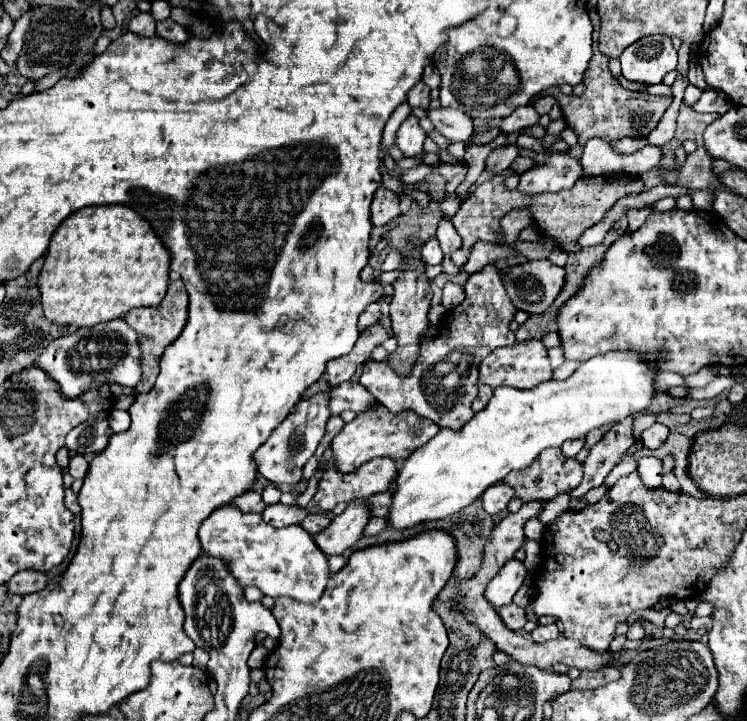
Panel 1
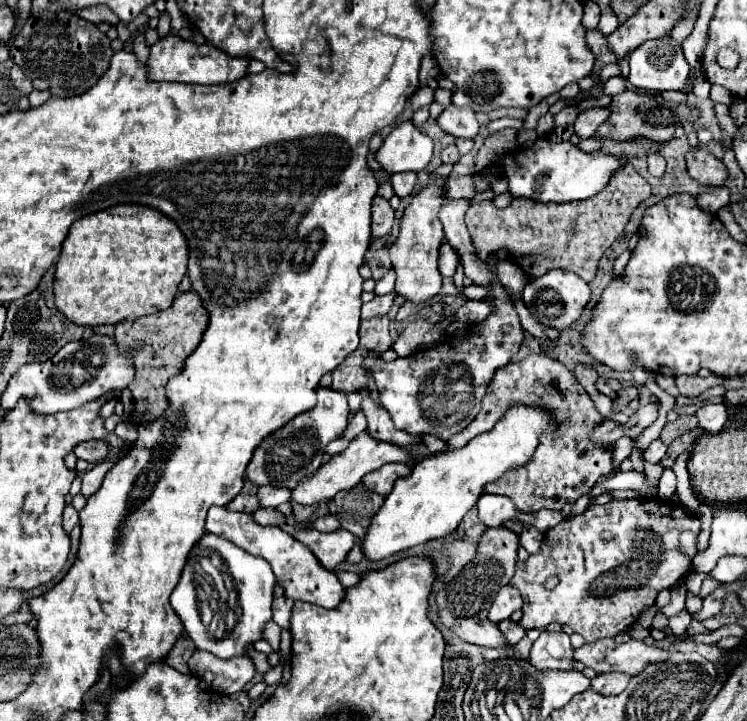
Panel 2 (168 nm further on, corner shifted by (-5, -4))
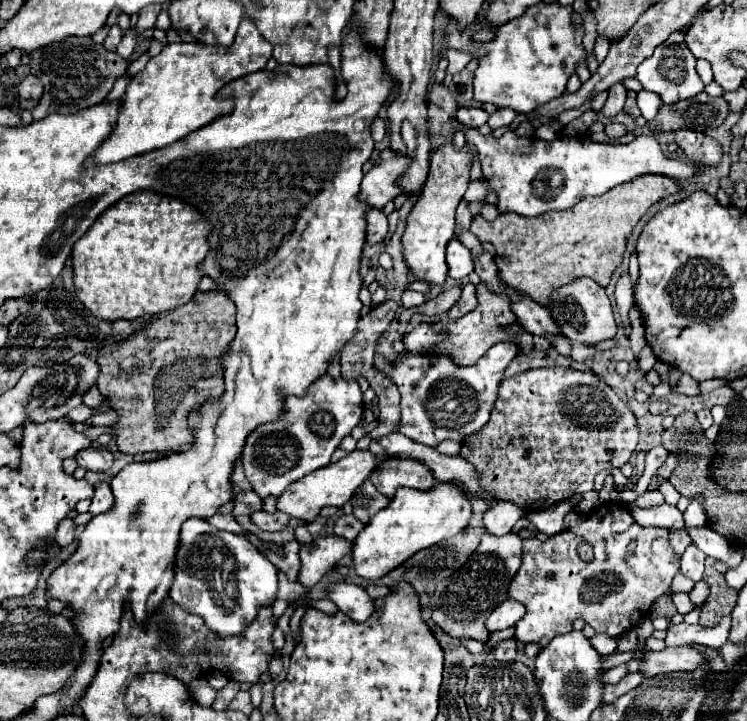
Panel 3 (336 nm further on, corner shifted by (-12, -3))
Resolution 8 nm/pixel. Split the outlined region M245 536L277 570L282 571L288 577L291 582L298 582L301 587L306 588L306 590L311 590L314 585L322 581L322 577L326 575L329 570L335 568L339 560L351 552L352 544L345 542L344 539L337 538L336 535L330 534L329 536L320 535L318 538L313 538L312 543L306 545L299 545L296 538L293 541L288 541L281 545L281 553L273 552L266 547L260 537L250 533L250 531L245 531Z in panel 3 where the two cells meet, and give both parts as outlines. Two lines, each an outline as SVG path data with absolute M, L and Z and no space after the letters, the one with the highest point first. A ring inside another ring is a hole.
M245 531L245 536L277 570L282 571L288 577L288 580L291 582L297 582L297 575L300 571L301 562L299 558L299 543L296 541L296 538L293 541L288 541L281 545L281 553L273 552L266 547L260 537L250 533L250 531Z
M320 535L313 538L312 543L300 546L299 558L301 562L297 582L306 590L322 581L322 577L329 570L335 568L339 560L351 552L352 544L336 535Z

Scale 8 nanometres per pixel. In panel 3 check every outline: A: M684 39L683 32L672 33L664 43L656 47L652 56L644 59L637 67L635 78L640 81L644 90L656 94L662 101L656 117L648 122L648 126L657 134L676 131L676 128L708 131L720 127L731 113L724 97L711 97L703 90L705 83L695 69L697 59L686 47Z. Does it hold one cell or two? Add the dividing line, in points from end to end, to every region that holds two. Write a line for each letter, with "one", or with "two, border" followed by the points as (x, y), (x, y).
A: two, border (702, 91), (690, 98), (662, 106)

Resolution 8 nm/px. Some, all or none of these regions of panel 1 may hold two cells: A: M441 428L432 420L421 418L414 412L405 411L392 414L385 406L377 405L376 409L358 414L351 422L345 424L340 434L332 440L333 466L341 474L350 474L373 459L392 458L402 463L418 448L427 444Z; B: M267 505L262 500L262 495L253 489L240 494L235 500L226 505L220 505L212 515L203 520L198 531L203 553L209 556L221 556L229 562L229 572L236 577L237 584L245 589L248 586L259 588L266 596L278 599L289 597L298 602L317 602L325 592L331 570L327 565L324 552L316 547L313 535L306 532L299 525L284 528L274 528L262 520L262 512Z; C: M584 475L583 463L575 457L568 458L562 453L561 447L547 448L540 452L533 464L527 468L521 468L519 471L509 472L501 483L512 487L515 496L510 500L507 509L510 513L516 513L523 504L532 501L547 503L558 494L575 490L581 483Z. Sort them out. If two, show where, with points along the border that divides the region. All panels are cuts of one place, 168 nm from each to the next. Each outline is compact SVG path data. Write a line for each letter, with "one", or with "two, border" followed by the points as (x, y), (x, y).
A: one
B: two, border (230, 503), (233, 503), (242, 511), (256, 512), (261, 515)
C: one

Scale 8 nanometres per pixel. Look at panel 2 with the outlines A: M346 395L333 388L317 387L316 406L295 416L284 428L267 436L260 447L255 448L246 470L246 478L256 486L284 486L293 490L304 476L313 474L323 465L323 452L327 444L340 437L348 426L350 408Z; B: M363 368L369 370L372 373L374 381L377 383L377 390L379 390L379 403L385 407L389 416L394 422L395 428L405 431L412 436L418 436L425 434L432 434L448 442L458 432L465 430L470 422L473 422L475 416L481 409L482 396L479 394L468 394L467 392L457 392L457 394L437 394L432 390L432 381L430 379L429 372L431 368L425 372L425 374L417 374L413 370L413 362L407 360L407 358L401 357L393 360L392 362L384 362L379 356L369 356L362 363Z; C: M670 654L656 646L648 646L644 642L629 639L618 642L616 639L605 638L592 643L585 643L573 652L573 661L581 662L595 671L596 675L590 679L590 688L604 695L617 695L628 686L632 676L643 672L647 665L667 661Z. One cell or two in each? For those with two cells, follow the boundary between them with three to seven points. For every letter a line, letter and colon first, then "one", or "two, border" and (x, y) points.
A: one
B: one
C: two, border (596, 674), (617, 671), (631, 676)

